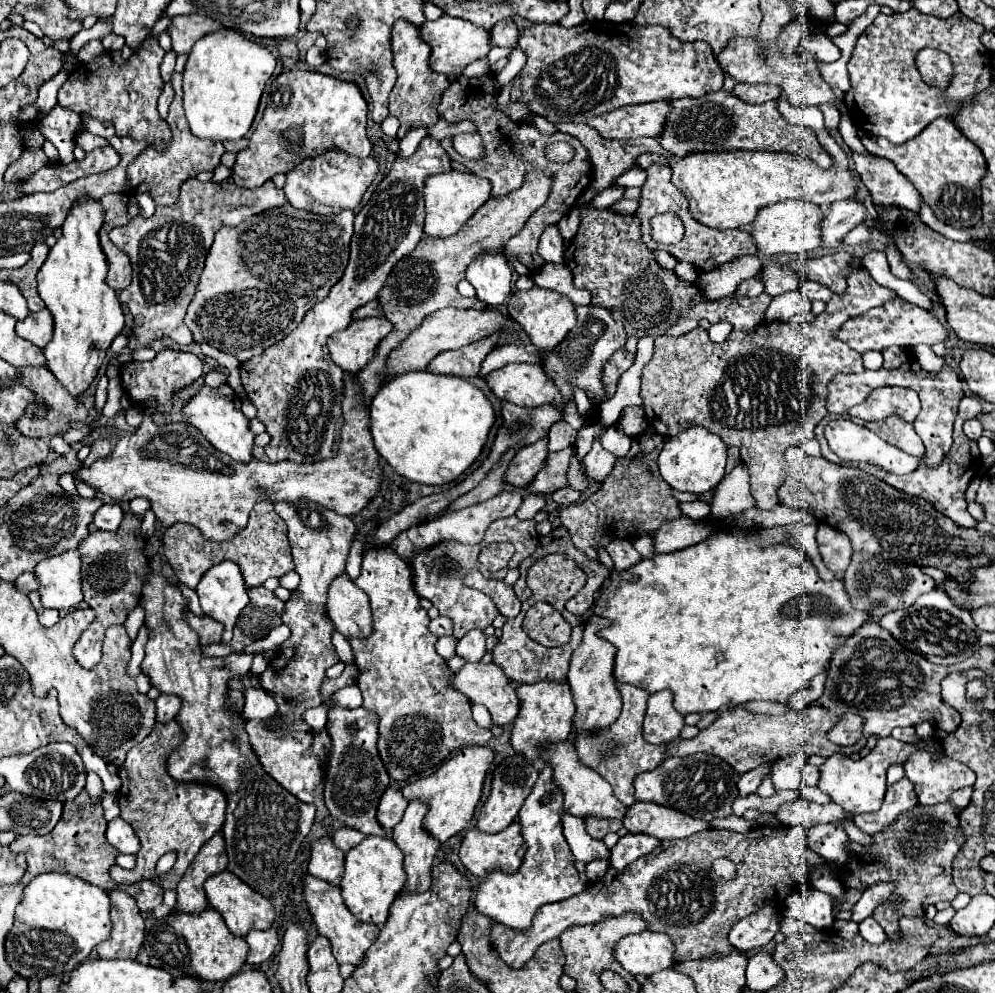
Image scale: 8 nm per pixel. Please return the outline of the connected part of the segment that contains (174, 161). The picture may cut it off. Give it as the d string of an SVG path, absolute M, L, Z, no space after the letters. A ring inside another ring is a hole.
M173 73L171 81L173 81L173 89L175 89L175 97L173 97L173 103L171 103L169 115L167 115L167 123L171 125L173 139L175 139L171 149L167 149L165 153L159 153L155 149L147 147L135 161L131 161L131 165L127 165L129 189L133 193L149 193L157 205L173 205L179 197L179 187L183 185L183 181L187 181L189 177L195 177L201 171L213 171L215 167L221 165L221 155L225 153L223 143L197 139L189 131L189 125L187 125L185 113L183 113L183 103L181 103L181 99L183 99L181 73Z

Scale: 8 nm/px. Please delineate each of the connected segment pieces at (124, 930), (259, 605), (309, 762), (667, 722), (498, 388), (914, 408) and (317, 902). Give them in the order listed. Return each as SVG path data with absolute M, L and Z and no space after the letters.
M113 891L111 897L111 937L97 947L99 959L137 959L145 937L145 923L139 907L125 891Z
M251 587L249 599L249 605L241 611L233 629L233 641L229 645L213 643L201 647L201 653L205 657L225 657L233 651L241 651L245 645L263 639L271 629L281 625L283 601L279 601L271 591L267 591L265 587Z
M253 719L253 721L245 723L245 731L249 735L251 749L257 753L257 759L259 759L263 771L267 775L271 775L283 789L287 789L299 801L317 805L317 819L315 821L325 819L329 815L329 811L325 809L325 803L323 803L323 769L315 757L305 755L305 751L313 743L311 727L307 727L307 723L297 723L287 737L279 737L273 731L265 731L263 721Z
M667 689L653 693L649 697L647 715L643 721L645 739L649 743L661 745L671 739L677 739L683 727L685 727L685 715L679 715L679 711L673 707L671 693L667 693Z
M509 363L485 377L489 389L503 401L519 407L539 407L545 403L561 405L561 395L555 383L539 365Z
M882 387L861 403L863 421L881 421L891 413L897 413L905 421L915 421L919 413L919 397L915 391L903 387Z
M307 877L303 881L303 895L309 905L309 911L313 915L313 921L317 925L317 931L325 935L333 943L333 955L339 965L355 965L359 967L363 963L363 957L367 955L367 949L375 943L375 937L379 937L379 927L371 923L361 923L353 917L353 913L343 905L341 889L335 885L329 885L327 881Z

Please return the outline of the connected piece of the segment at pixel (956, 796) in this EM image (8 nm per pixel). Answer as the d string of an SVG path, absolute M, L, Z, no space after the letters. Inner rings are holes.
M971 787L957 789L955 793L951 793L951 797L949 797L949 803L951 803L955 809L959 809L959 811L961 811L963 807L967 807L967 805L969 805L971 793L973 793L973 789L971 789Z

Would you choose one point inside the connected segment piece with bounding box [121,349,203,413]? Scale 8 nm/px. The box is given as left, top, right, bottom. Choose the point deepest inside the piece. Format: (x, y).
(171, 370)

